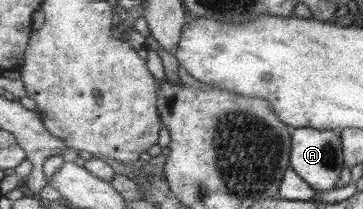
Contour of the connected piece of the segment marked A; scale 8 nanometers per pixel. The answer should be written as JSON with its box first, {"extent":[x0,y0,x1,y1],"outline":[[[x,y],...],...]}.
{"extent":[291,127,345,190],"outline":[[[301,127],[293,129],[291,169],[311,189],[327,190],[341,183],[341,168],[345,167],[344,147],[341,147],[339,132],[333,129],[311,129]]]}

